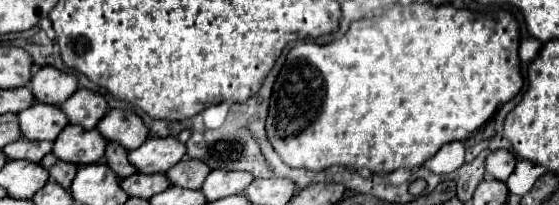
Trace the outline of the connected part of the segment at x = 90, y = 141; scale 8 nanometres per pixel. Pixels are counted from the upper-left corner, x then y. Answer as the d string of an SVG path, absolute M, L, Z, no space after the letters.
M67 125L59 137L53 141L53 155L67 163L89 165L97 163L105 153L107 141L99 135L99 131L85 131L77 125Z

